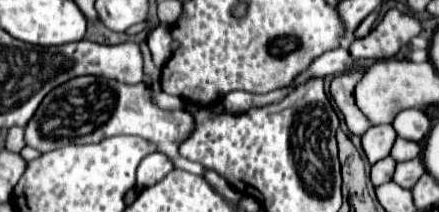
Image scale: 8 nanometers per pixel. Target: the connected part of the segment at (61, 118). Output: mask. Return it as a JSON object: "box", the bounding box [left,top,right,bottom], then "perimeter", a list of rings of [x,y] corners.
{"box":[24,76,192,160],"perimeter":[[[78,76],[46,94],[32,120],[26,124],[24,140],[26,146],[38,152],[50,152],[64,144],[96,144],[110,136],[134,134],[158,144],[158,150],[172,160],[178,144],[186,140],[192,130],[192,116],[186,110],[160,110],[150,100],[150,86],[144,82],[136,86],[124,86],[108,78]]]}

